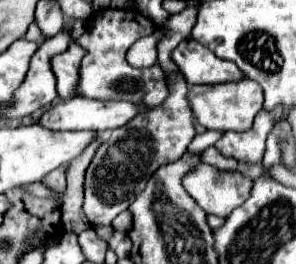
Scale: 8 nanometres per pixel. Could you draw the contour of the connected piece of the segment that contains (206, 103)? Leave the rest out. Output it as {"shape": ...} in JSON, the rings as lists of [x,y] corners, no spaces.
{"shape":[[[243,79],[239,83],[195,85],[189,91],[189,103],[197,121],[205,129],[247,131],[253,125],[255,115],[263,109],[263,89],[251,79]]]}

